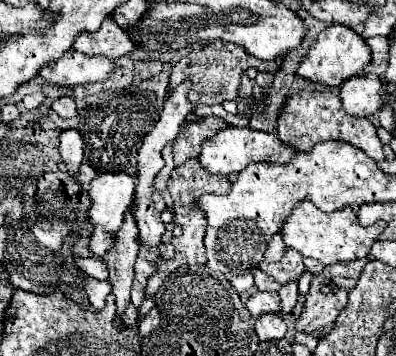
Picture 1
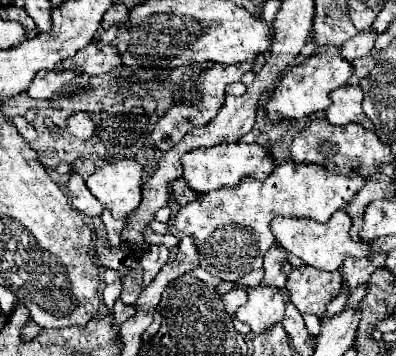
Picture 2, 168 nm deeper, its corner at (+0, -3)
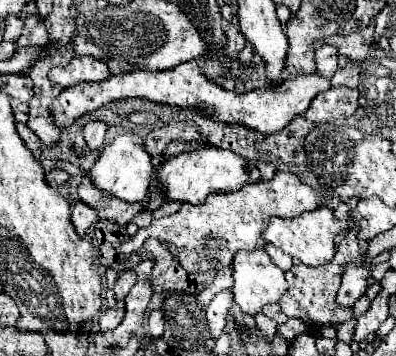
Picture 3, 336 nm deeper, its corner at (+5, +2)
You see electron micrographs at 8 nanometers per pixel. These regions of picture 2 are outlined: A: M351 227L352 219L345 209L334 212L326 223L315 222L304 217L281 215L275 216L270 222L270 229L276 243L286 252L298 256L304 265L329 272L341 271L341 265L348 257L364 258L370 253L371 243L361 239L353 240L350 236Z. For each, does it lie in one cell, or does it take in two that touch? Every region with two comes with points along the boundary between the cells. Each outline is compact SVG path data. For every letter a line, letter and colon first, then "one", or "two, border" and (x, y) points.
A: one

